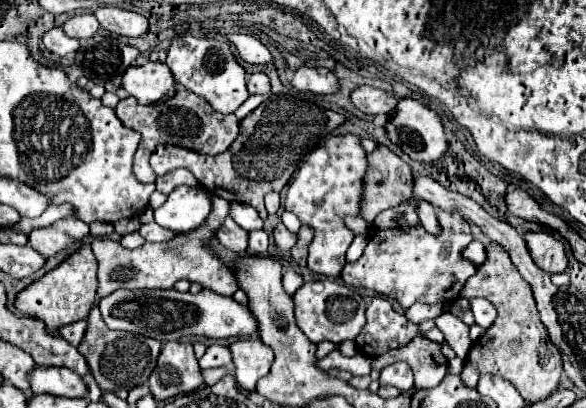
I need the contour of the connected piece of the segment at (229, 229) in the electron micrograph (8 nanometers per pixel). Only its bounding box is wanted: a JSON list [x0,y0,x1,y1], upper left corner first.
[217,217,249,253]

